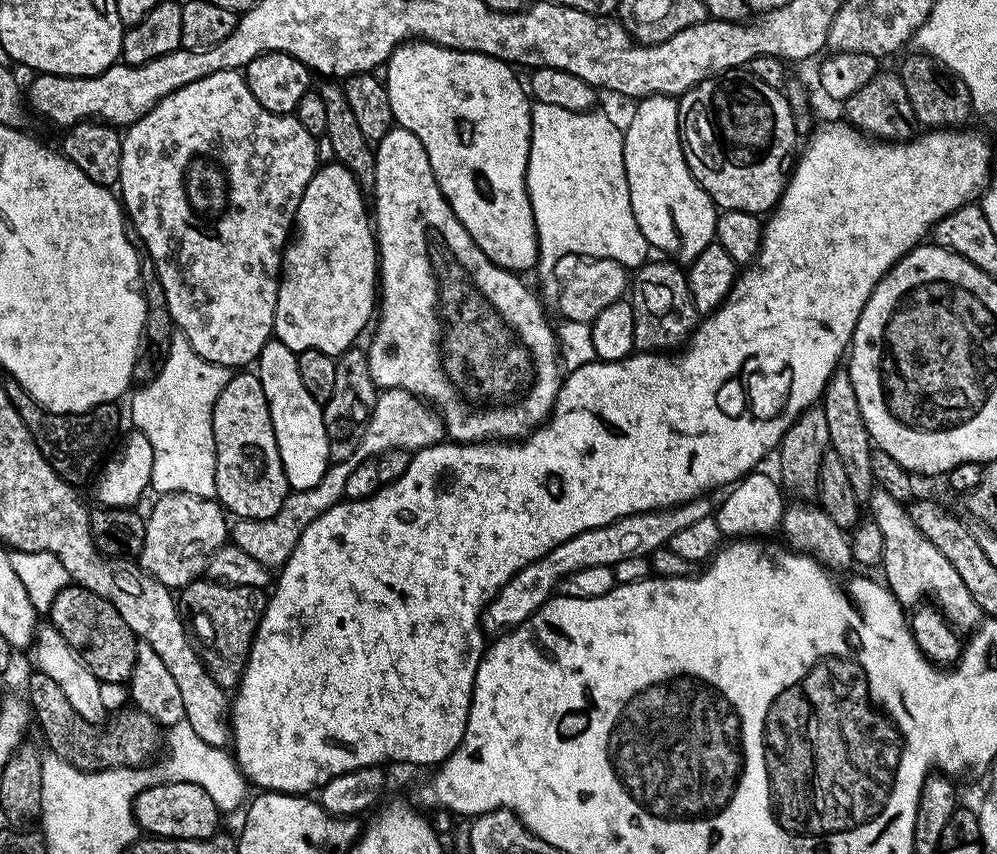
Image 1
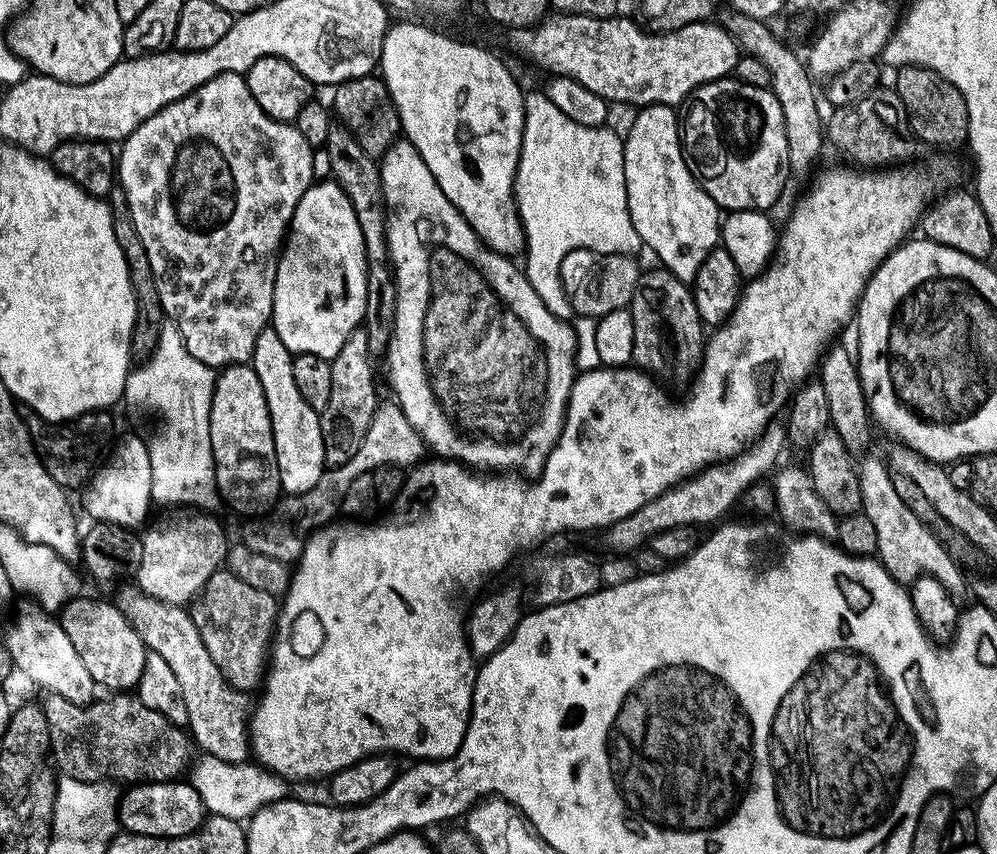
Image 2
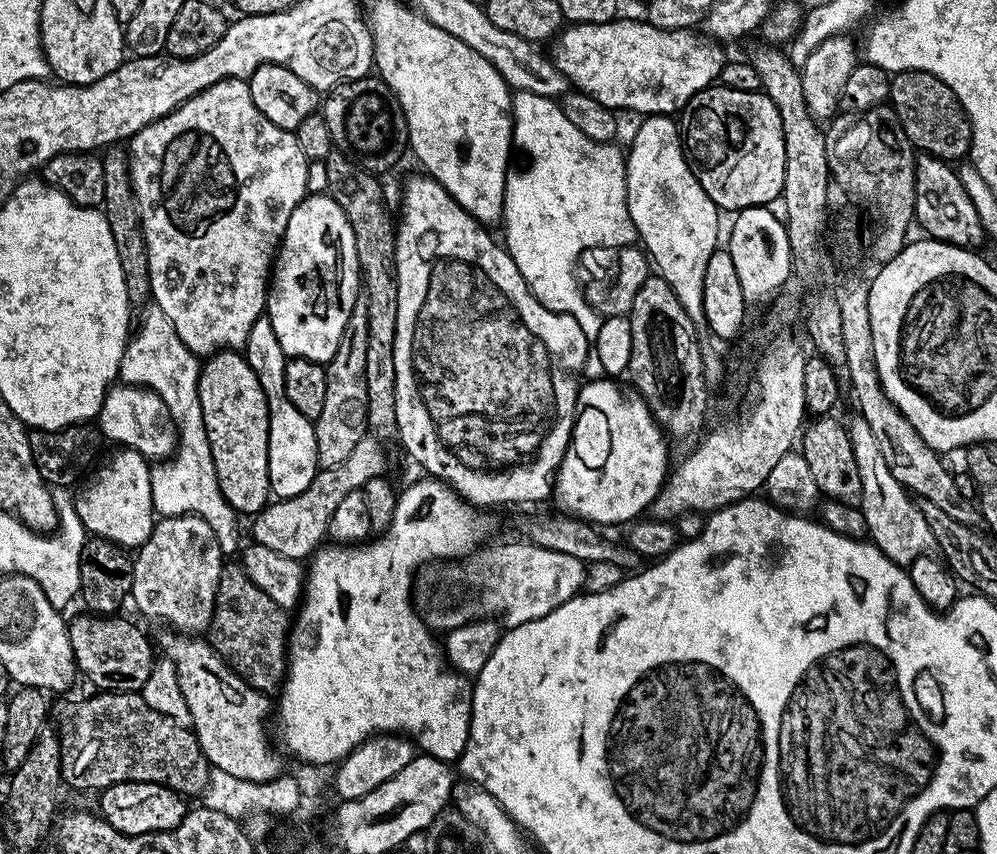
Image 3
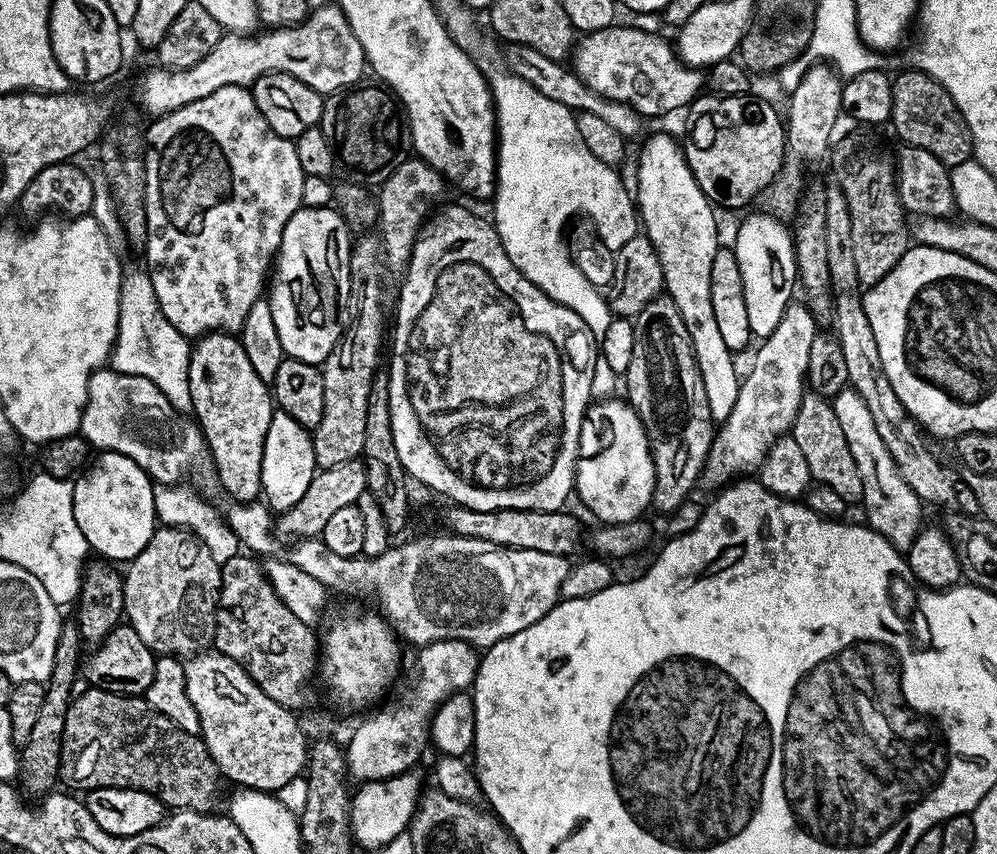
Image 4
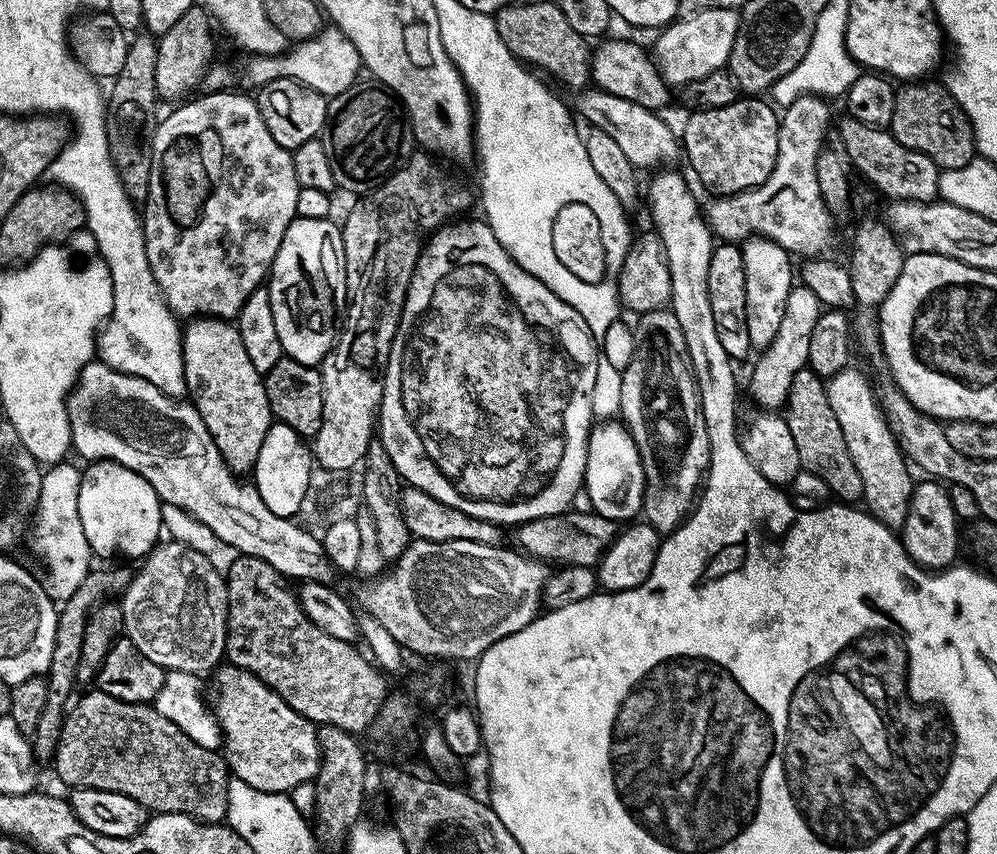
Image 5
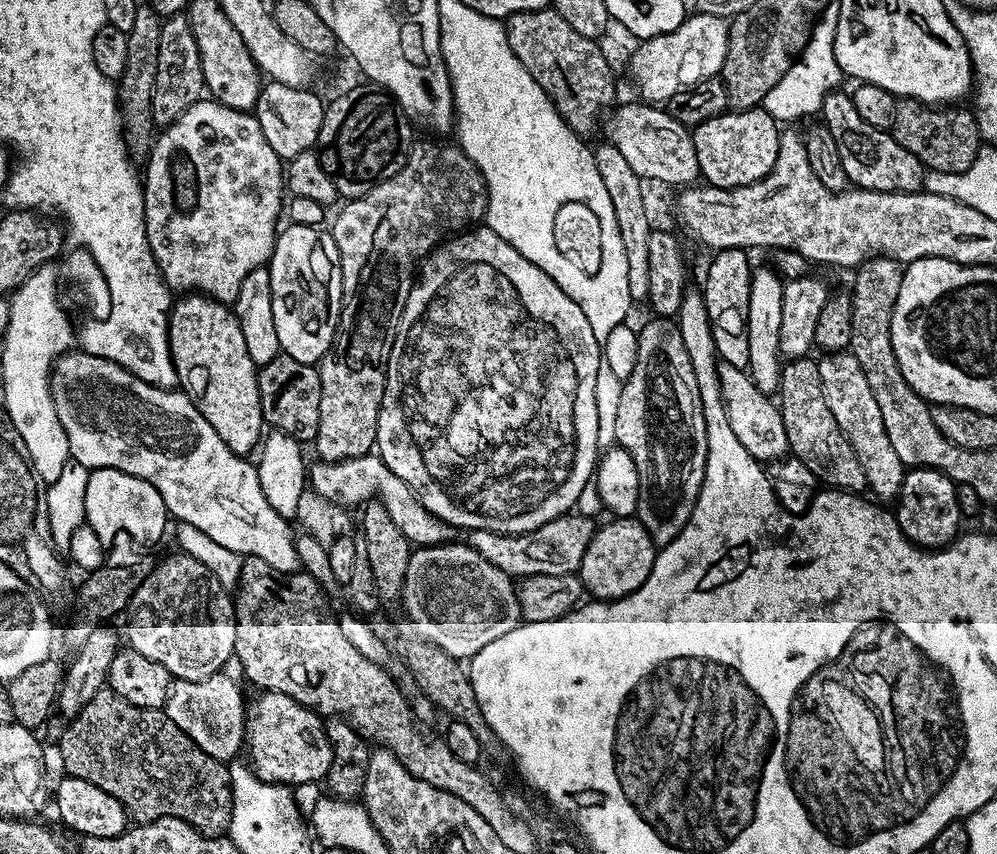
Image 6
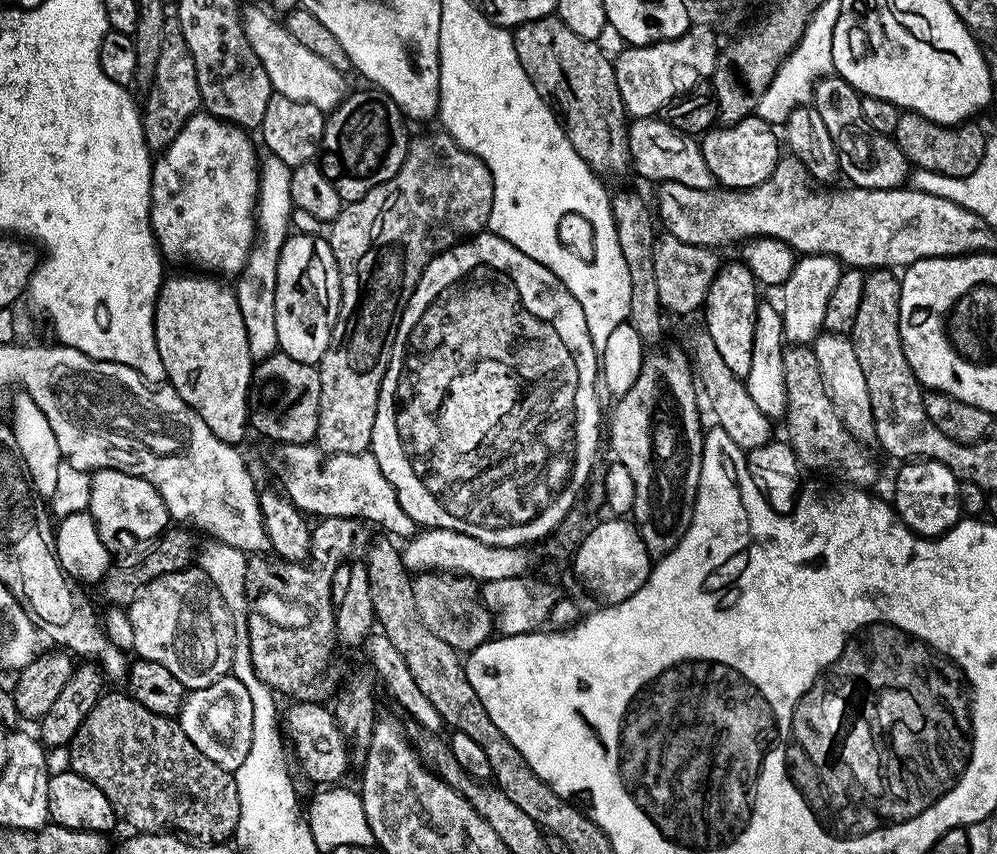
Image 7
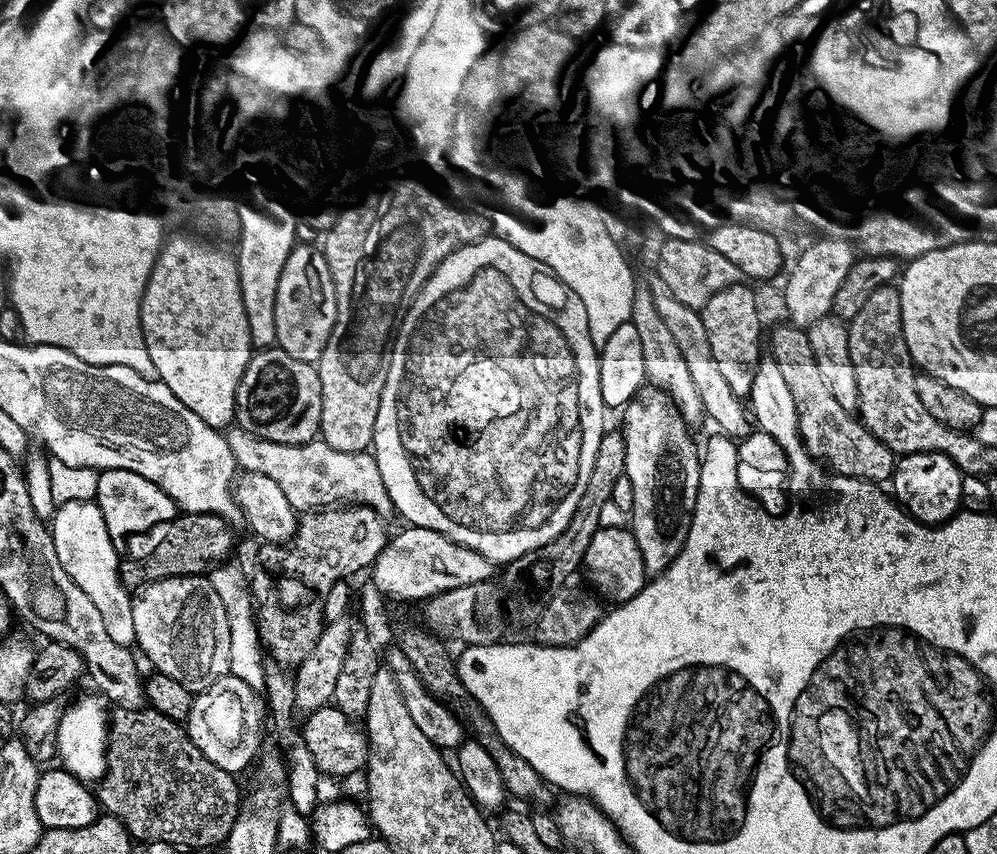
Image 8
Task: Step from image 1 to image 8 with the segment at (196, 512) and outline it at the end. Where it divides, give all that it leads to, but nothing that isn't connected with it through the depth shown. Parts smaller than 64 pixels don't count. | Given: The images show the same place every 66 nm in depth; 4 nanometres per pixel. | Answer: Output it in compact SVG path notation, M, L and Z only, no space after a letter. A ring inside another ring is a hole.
M207 575L162 578L158 582L150 582L135 589L132 604L135 643L138 648L140 646L141 653L144 651L148 655L156 672L174 678L174 682L182 682L182 686L186 686L193 694L204 691L218 678L229 675L230 622L226 622L226 606L222 606L222 598L218 598Z

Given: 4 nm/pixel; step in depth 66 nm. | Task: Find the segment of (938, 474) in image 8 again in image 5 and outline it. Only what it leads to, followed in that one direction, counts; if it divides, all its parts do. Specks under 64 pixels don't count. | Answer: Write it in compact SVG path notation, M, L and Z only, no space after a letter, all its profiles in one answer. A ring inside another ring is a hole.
M924 478L913 487L906 510L904 525L898 530L900 543L906 554L918 567L925 570L943 570L957 563L960 552L961 521L956 519L954 506L950 506L950 494L943 483Z

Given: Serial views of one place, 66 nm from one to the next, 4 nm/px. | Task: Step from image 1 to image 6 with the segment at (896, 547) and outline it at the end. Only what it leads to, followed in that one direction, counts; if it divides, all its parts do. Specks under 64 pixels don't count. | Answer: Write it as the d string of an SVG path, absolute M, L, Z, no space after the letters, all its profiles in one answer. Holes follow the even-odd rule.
M850 350L834 352L819 361L822 378L822 394L826 394L826 406L830 406L830 414L834 414L834 422L842 430L842 434L850 442L858 462L862 462L862 470L866 474L867 491L877 501L895 501L900 494L904 481L906 465L898 458L890 438L886 438L886 425L882 423L882 413L878 411L878 402L874 393L866 383L866 374L862 374L862 366L858 366L858 358Z

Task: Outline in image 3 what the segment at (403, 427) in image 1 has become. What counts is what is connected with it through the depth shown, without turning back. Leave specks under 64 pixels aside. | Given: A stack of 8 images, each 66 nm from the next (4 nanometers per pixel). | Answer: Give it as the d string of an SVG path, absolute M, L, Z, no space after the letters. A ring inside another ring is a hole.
M365 434L362 442L346 457L346 462L338 462L333 468L320 468L305 492L285 500L273 499L261 512L255 513L251 517L251 539L286 558L307 561L325 543L328 527L342 498L351 491L363 489L370 478L385 475L384 452L380 448L383 448L381 441Z

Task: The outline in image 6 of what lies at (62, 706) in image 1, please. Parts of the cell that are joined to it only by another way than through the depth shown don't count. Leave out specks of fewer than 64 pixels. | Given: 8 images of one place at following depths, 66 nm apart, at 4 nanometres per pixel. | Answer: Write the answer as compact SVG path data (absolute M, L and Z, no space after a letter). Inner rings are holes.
M106 686L101 692L94 694L94 698L90 698L90 702L86 702L86 706L82 706L82 710L74 719L67 721L66 727L68 729L60 736L60 760L64 763L65 768L63 771L74 778L82 778L82 782L90 782L94 786L98 786L98 790L106 790L106 794L110 794L110 798L118 798L124 811L136 824L149 824L158 818L182 818L182 822L194 826L204 836L225 835L228 824L232 821L232 774L229 765L223 760L210 758L210 754L206 754L206 750L197 746L189 736L184 736L182 730L178 730L178 726L174 726L174 722L170 722L167 711L159 708L134 706L130 702L126 702L126 698L118 698L118 694L114 694L111 688Z

